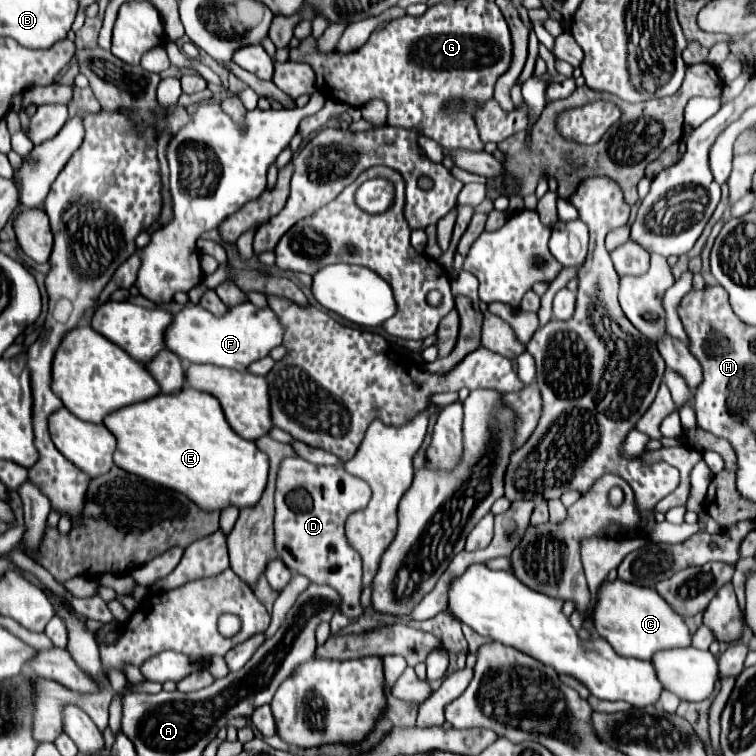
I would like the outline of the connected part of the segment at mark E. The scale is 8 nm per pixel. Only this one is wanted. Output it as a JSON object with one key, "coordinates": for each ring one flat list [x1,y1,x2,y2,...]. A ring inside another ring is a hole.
{"coordinates":[[184,386,180,392,158,394,158,398,114,410,103,423,118,442,116,466,182,492,204,510,222,510,228,504,254,506,266,488,266,454,260,454,254,442,240,438,228,426,220,402,212,394]]}

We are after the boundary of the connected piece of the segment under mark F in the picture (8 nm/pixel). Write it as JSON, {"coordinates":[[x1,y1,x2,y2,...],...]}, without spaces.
{"coordinates":[[252,302,228,308,228,314,224,314,222,318,210,314,198,304,186,304,166,328,164,344,182,362,246,370,252,362,268,356,274,346,282,344,282,324,270,308,260,310]]}

